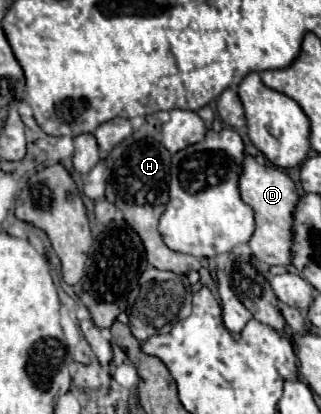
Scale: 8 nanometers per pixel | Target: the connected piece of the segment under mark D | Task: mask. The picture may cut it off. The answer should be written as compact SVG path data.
M246 156L242 162L242 178L240 178L240 194L242 200L252 206L256 216L256 230L250 240L250 248L254 256L266 264L280 264L290 266L292 264L292 246L294 246L294 206L298 204L300 196L296 192L294 182L286 176L284 170L262 166L252 156Z

